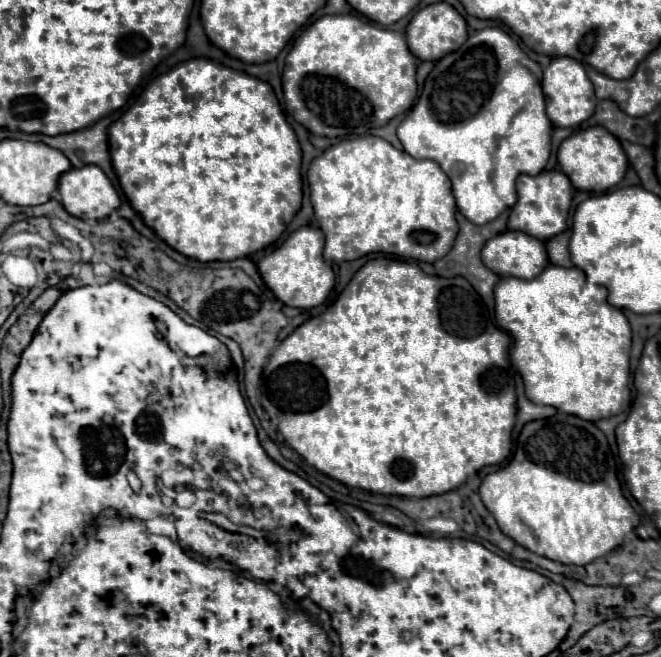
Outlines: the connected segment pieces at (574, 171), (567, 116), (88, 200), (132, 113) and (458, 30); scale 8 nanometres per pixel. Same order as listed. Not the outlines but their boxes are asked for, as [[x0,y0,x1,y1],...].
[[558,126,628,194],[542,56,596,128],[58,164,120,220],[108,58,302,260],[406,2,468,60]]

